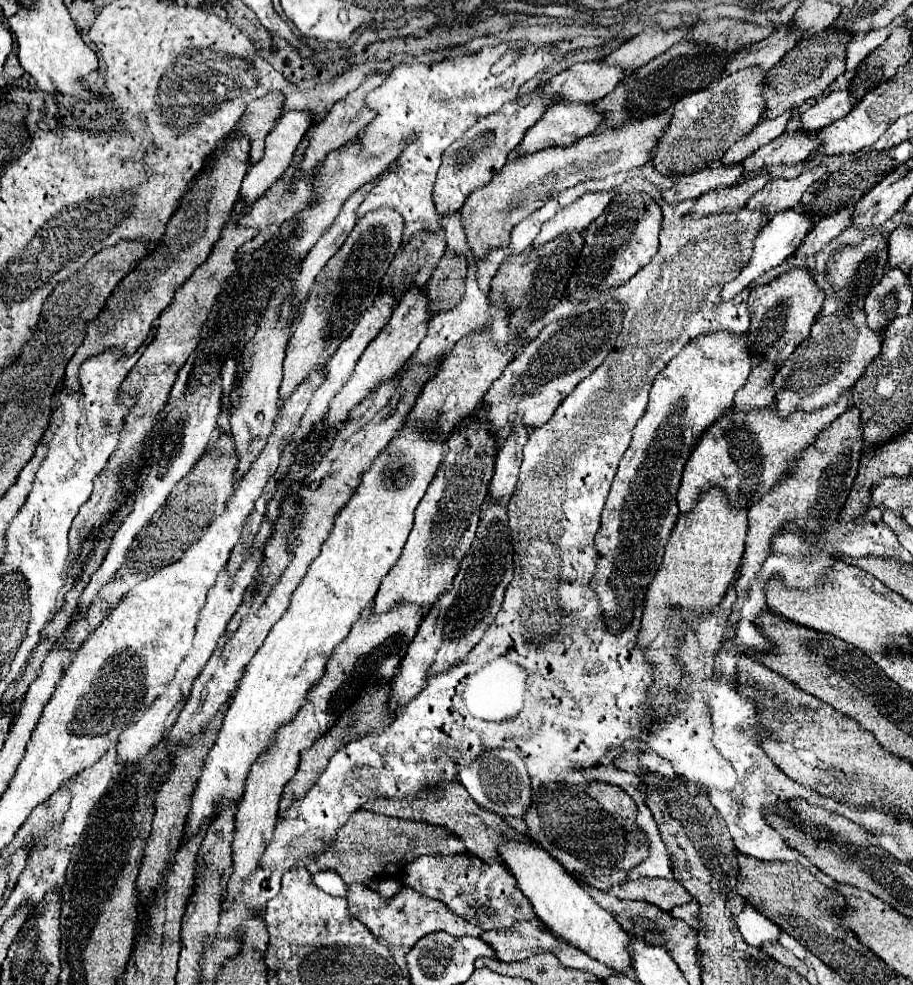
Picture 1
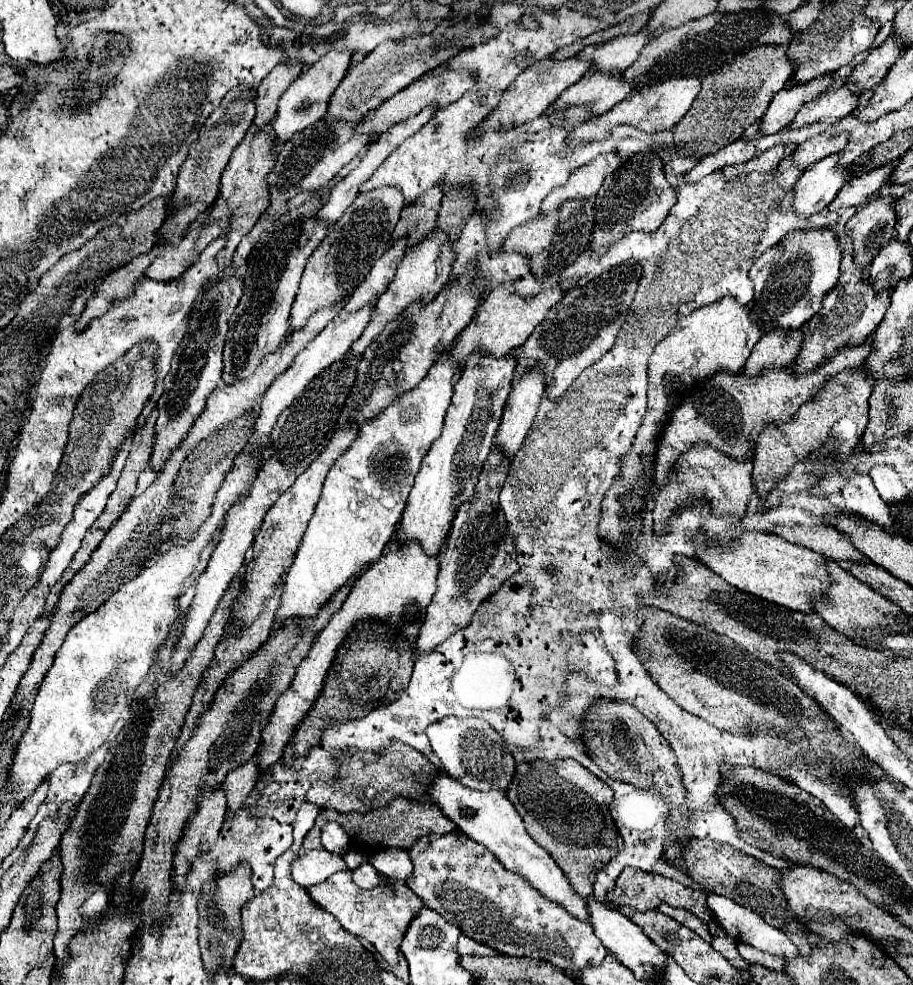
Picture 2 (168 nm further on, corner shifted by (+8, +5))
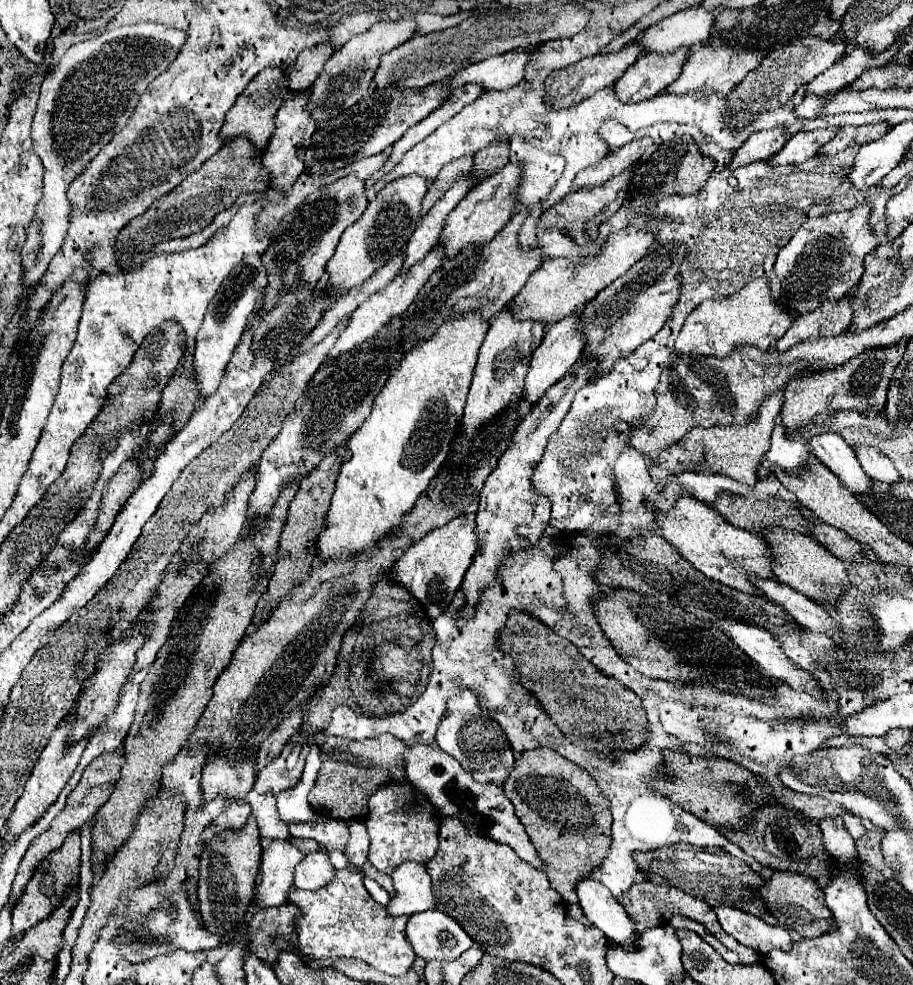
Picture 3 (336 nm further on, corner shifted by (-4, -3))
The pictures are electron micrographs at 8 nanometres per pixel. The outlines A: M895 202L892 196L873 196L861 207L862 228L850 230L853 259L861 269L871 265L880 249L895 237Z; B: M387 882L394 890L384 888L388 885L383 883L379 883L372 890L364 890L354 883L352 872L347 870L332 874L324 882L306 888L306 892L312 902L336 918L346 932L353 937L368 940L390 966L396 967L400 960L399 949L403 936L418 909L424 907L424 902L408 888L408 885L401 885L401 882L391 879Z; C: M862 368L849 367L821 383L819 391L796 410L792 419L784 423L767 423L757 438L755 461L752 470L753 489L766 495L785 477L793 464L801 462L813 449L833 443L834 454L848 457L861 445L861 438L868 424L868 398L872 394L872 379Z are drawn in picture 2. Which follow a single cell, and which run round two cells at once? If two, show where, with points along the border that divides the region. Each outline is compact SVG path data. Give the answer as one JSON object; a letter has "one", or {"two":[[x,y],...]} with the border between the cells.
{"A":"one","B":"one","C":"one"}

